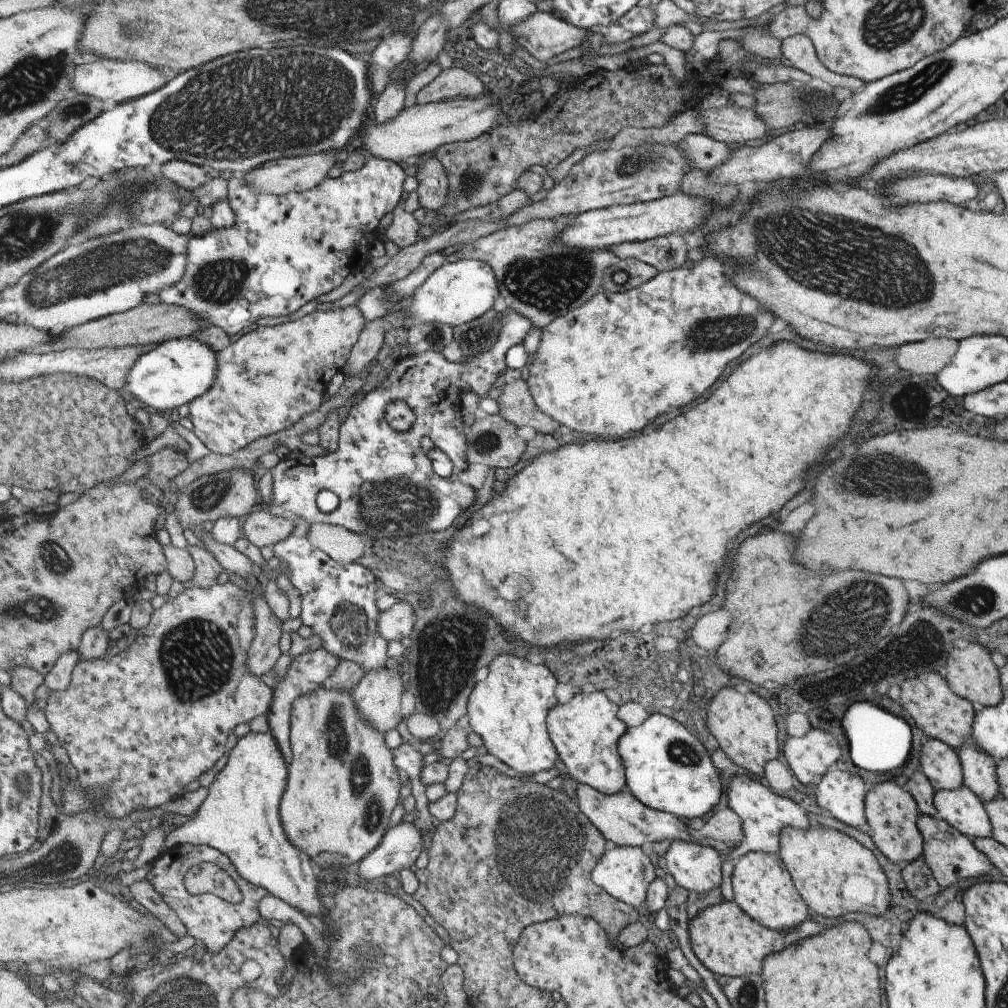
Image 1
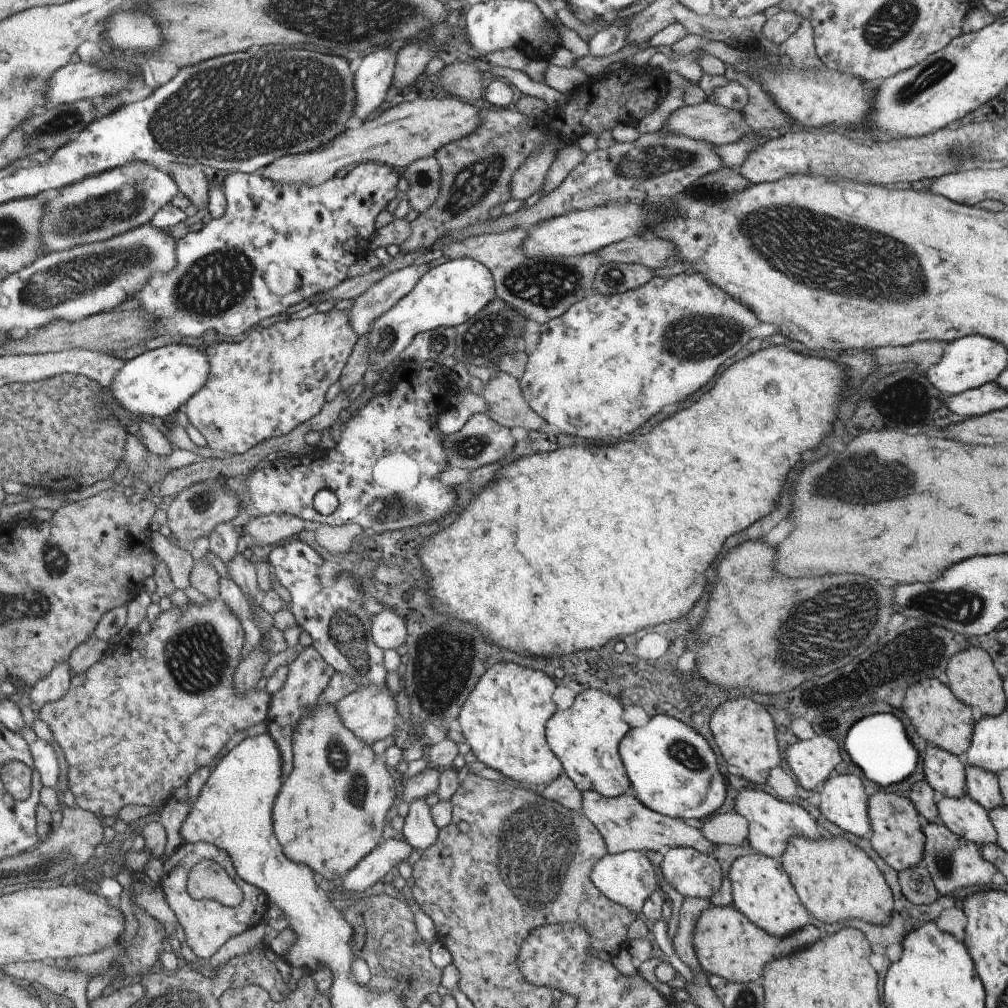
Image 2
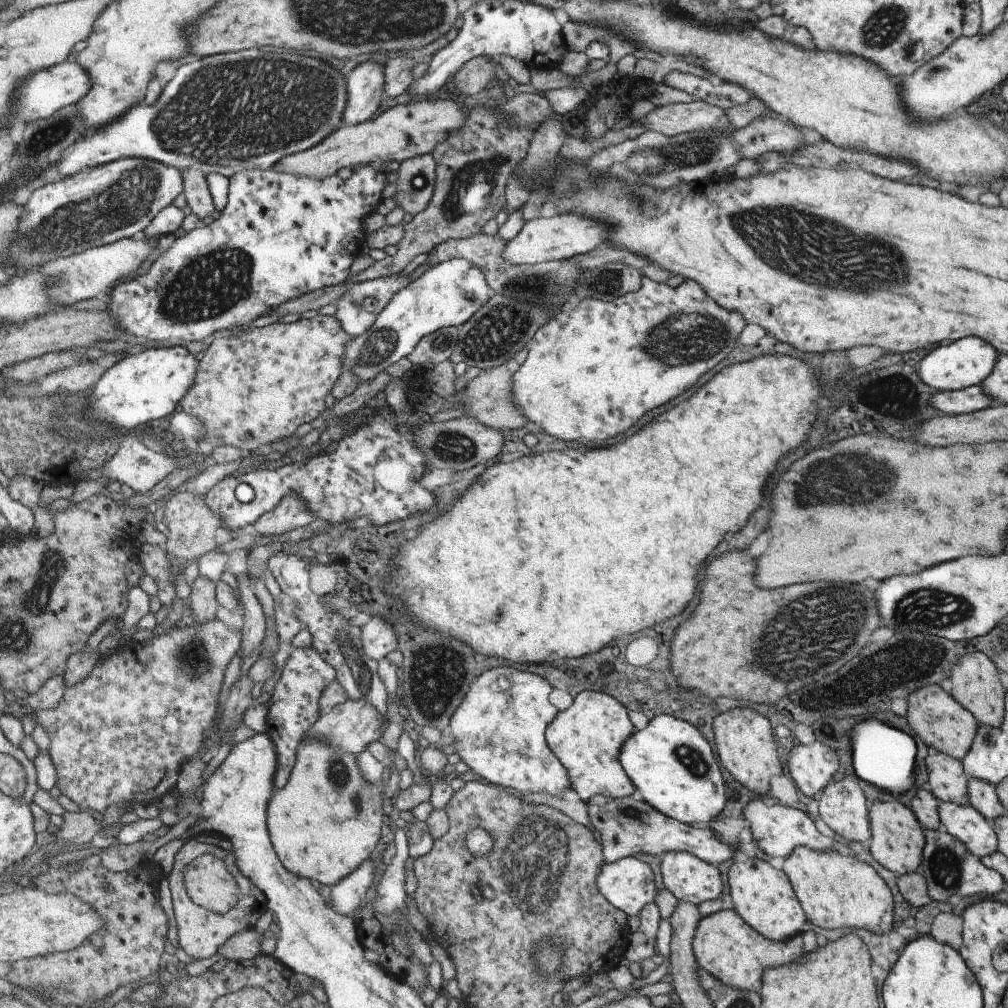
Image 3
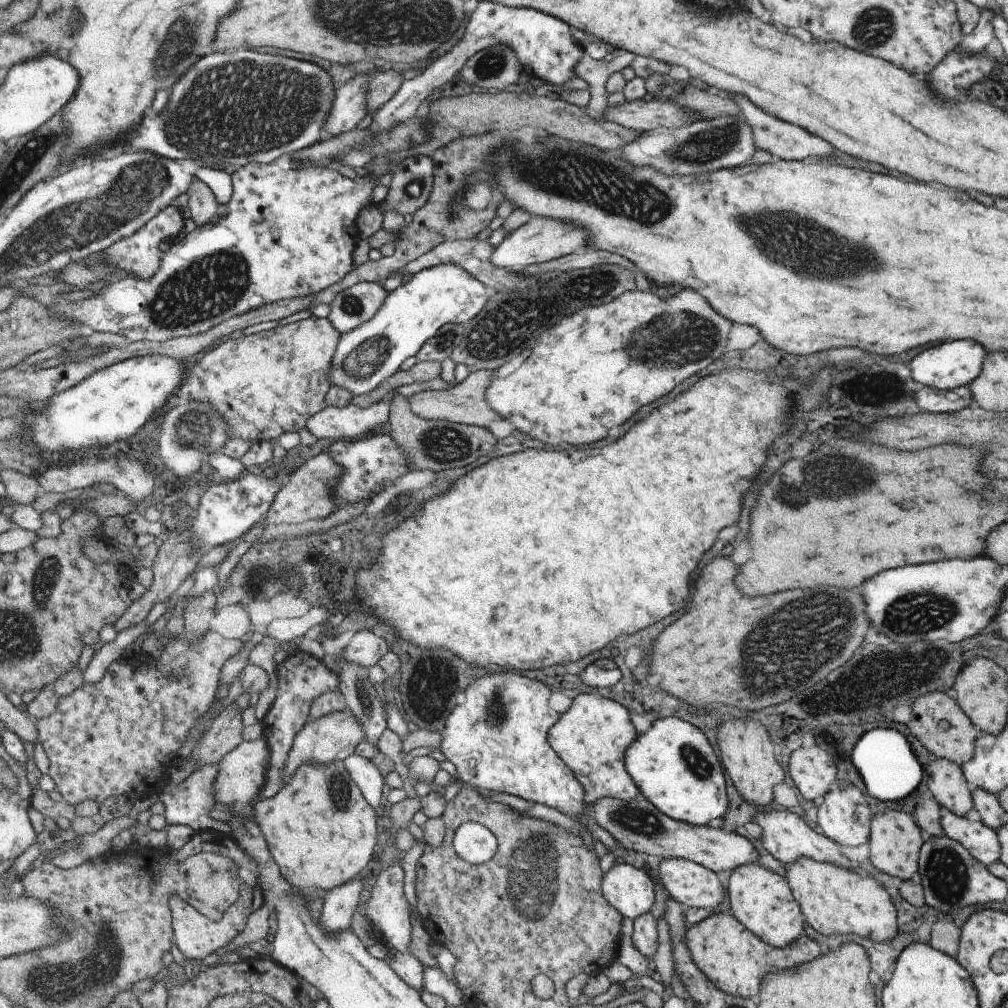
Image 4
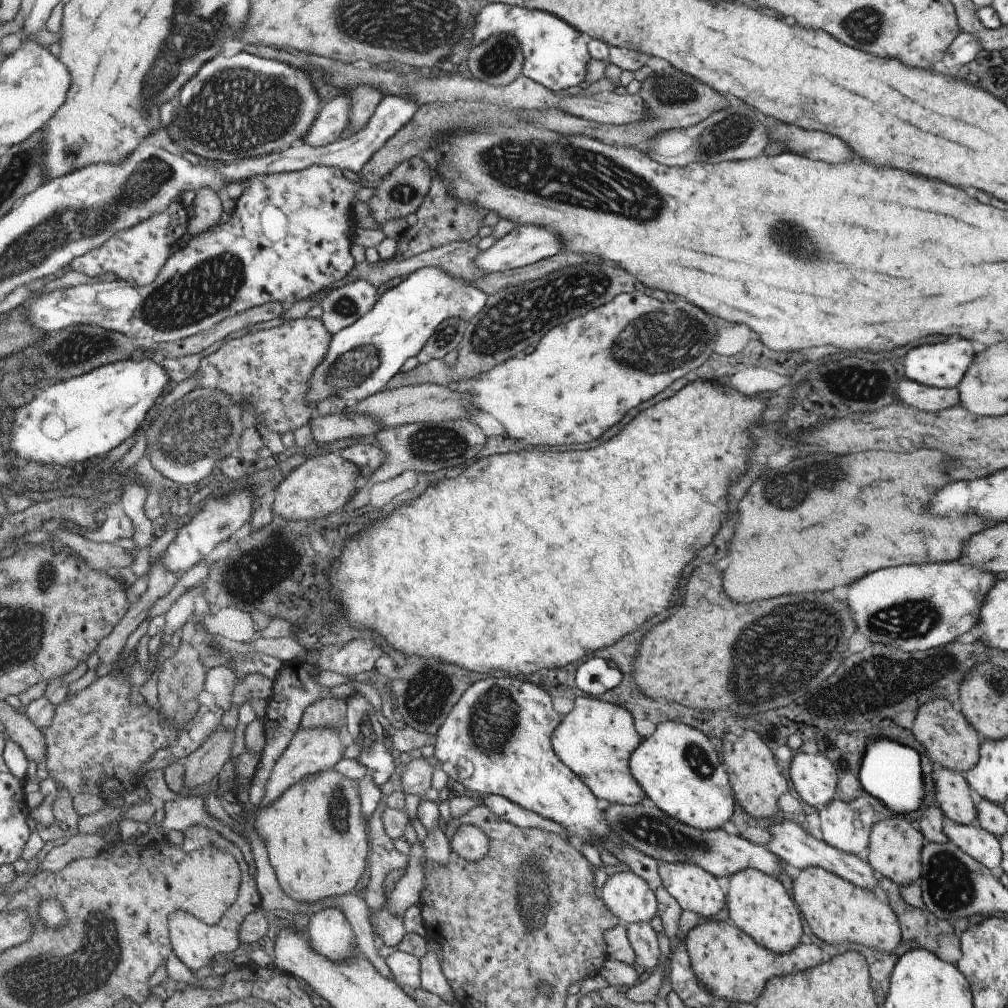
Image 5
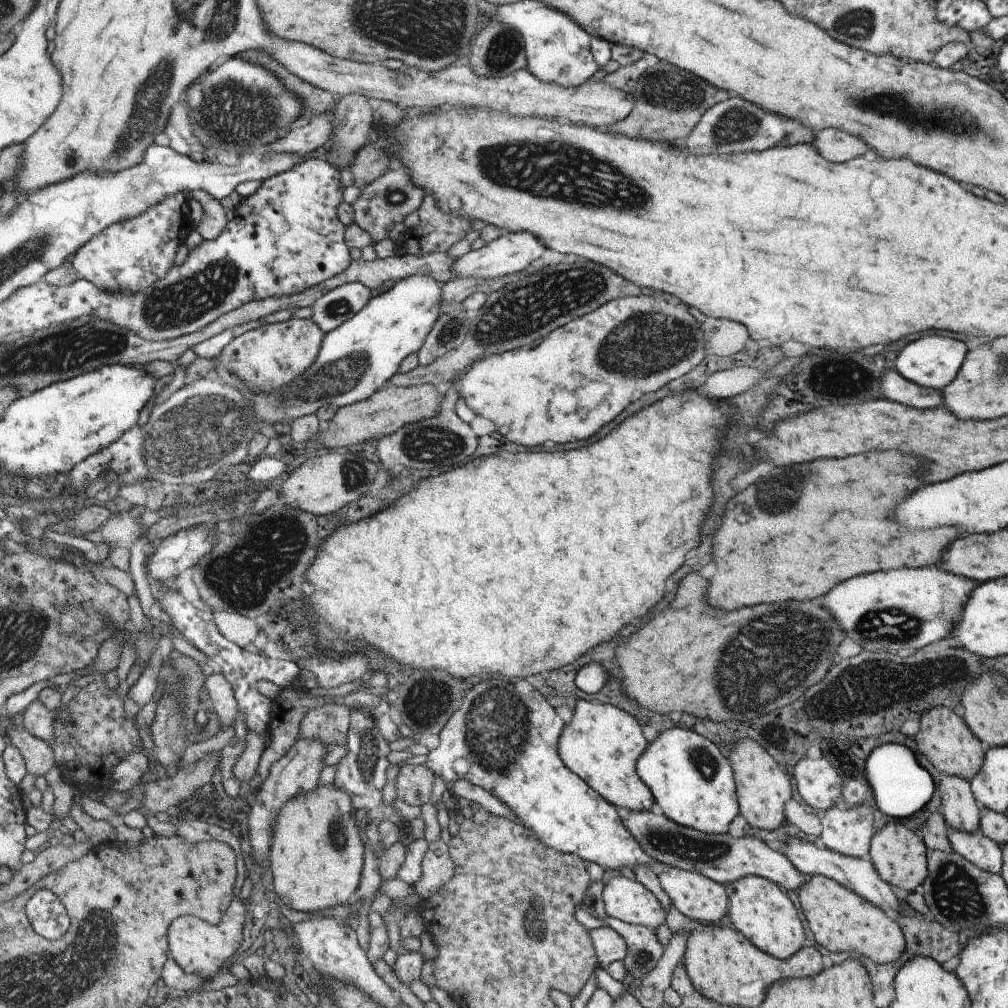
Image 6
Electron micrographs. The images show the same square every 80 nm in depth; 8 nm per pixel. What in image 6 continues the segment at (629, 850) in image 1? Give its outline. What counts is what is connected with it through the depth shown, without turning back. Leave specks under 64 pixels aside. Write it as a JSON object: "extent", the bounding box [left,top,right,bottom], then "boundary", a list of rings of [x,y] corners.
{"extent":[602,876,666,930],"boundary":[[[613,876],[602,886],[602,901],[608,916],[624,923],[654,930],[665,922],[666,912],[655,895],[635,879]]]}

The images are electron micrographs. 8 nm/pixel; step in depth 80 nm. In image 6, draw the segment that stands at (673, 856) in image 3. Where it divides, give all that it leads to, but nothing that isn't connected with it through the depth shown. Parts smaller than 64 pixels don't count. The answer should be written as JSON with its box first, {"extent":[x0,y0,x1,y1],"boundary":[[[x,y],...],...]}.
{"extent":[656,862,728,923],"boundary":[[[656,862],[656,875],[663,892],[667,894],[671,904],[694,923],[714,923],[726,914],[728,909],[725,889],[719,883],[707,878],[704,874],[694,870],[685,870]]]}

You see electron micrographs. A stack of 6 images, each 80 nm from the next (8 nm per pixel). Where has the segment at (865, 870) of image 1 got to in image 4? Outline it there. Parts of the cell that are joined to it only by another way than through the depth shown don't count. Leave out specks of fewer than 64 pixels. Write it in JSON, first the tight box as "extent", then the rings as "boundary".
{"extent":[783,857,898,942],"boundary":[[[799,857],[792,863],[783,865],[787,884],[789,885],[792,897],[799,905],[801,914],[818,933],[822,935],[835,934],[856,934],[875,942],[888,941],[896,936],[898,923],[896,910],[891,902],[889,893],[885,887],[874,880],[869,874],[863,873],[860,869],[844,869],[842,866],[828,862],[819,862],[812,858]]]}

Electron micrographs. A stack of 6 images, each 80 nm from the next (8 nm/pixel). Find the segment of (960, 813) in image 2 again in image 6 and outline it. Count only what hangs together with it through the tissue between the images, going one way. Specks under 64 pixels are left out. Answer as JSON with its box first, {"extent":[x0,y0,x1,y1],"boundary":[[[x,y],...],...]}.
{"extent":[946,827,1002,874],"boundary":[[[946,827],[950,848],[965,857],[981,870],[999,874],[1002,865],[1002,849],[987,838],[980,830],[966,833]]]}

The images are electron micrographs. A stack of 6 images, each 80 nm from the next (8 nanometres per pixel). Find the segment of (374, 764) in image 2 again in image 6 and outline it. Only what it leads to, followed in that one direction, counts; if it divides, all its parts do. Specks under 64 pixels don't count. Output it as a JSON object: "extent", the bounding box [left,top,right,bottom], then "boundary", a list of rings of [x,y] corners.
{"extent":[269,783,365,912],"boundary":[[[333,783],[298,794],[281,807],[269,856],[276,894],[301,912],[319,912],[335,904],[352,902],[365,864],[352,796]]]}

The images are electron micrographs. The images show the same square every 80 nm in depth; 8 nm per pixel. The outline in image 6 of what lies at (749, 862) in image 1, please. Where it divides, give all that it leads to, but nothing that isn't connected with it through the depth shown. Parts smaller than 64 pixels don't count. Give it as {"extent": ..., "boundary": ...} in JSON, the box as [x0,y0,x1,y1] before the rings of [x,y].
{"extent":[724,875,805,959],"boundary":[[[745,875],[727,883],[724,889],[728,900],[726,914],[729,916],[731,924],[733,924],[736,931],[741,932],[745,938],[748,938],[753,943],[753,946],[778,959],[787,958],[802,947],[805,932],[801,927],[799,916],[797,916],[797,912],[785,891],[777,883],[759,875]]]}

